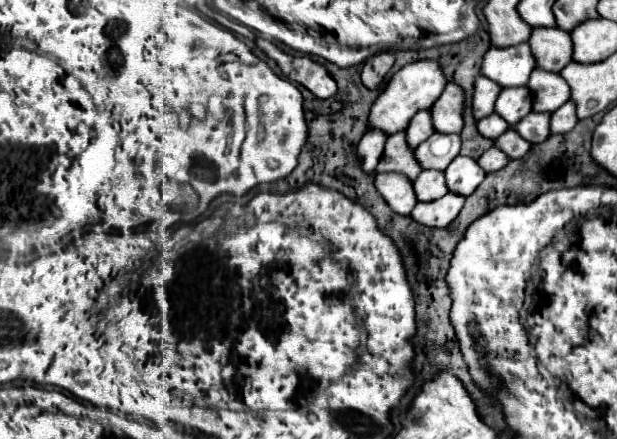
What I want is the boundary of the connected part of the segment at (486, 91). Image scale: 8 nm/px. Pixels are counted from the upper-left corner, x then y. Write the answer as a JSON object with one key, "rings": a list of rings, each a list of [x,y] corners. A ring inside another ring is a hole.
{"rings":[[[476,76],[474,94],[472,94],[472,116],[480,120],[494,112],[494,98],[498,98],[498,86],[484,76]]]}

